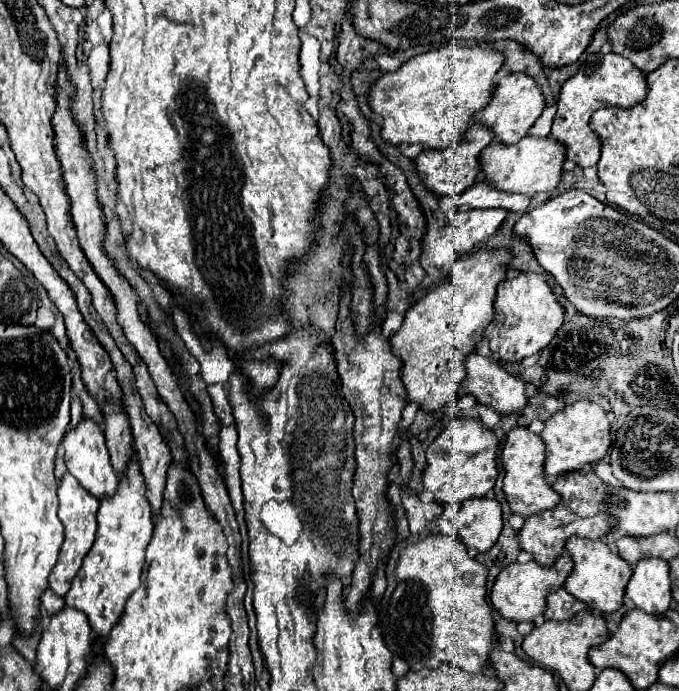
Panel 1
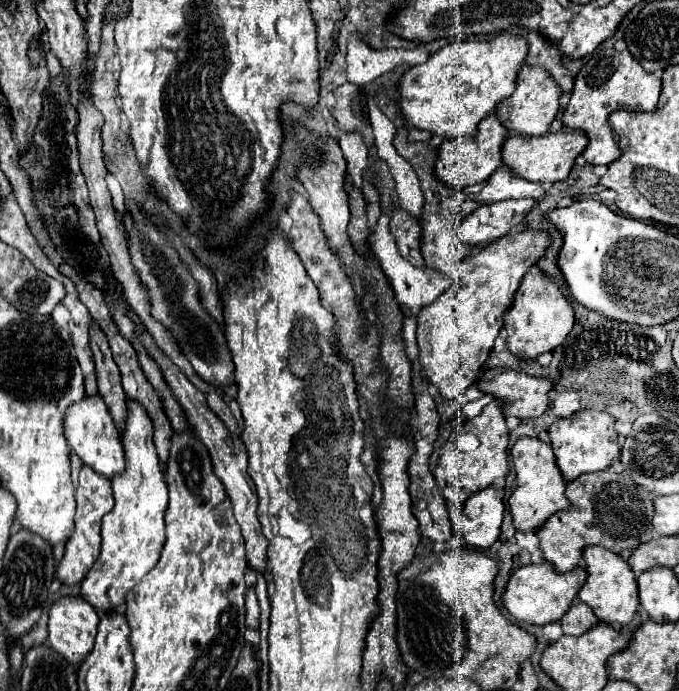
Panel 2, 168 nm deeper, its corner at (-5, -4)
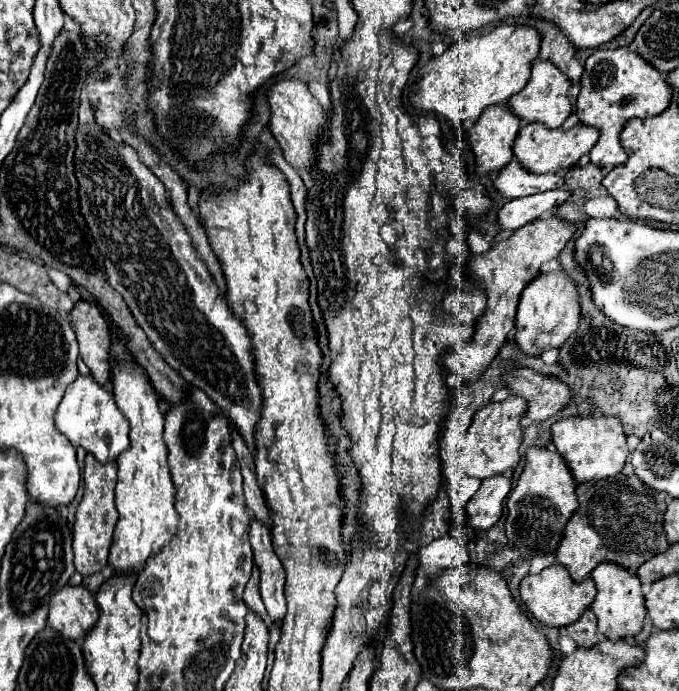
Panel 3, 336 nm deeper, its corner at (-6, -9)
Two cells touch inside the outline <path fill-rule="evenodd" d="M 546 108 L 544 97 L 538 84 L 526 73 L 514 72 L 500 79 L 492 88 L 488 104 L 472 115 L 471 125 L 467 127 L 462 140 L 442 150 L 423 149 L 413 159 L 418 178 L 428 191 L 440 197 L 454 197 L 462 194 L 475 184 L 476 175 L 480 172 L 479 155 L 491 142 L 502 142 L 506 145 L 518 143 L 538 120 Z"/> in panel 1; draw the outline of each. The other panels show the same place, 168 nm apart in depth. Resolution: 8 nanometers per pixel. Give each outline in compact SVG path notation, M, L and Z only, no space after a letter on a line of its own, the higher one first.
M514 72L500 79L500 82L492 88L488 104L472 115L472 121L489 127L494 133L494 141L506 145L518 143L522 137L529 134L529 130L538 120L546 108L544 97L538 84L526 73Z
M471 122L467 127L462 140L458 141L442 150L423 149L420 154L413 159L418 178L428 191L440 197L454 197L462 194L464 189L469 189L470 185L475 184L476 175L480 172L479 155L485 147L491 145L495 135L489 127L481 123Z

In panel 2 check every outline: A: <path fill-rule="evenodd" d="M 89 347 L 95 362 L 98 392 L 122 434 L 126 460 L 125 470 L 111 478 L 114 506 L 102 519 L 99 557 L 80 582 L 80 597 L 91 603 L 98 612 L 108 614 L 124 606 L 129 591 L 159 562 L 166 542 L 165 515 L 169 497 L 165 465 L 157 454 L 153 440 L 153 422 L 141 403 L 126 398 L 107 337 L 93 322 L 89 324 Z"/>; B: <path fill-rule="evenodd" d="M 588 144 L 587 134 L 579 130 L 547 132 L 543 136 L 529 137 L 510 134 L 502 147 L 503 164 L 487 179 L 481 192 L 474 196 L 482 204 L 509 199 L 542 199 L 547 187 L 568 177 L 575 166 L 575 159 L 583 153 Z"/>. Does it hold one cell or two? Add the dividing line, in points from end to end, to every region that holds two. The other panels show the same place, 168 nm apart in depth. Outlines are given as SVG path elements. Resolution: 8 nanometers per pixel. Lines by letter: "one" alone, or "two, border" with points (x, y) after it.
A: two, border (126, 398), (125, 423), (121, 432)
B: two, border (503, 164), (520, 177), (546, 185)

